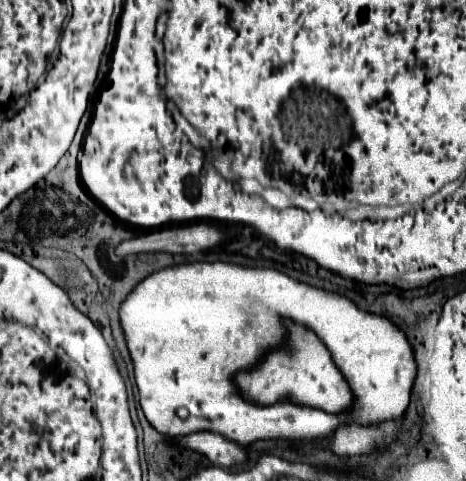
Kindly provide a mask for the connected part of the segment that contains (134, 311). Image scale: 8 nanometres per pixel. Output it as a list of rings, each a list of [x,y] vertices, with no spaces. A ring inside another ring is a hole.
[[[193,262],[193,264],[175,264],[175,266],[169,266],[169,268],[163,268],[163,270],[157,270],[157,272],[149,274],[147,278],[143,278],[125,296],[125,300],[123,300],[121,308],[119,308],[119,320],[121,320],[121,330],[123,330],[123,336],[125,336],[125,344],[127,344],[127,350],[129,350],[131,360],[133,360],[133,368],[135,368],[135,384],[139,388],[139,404],[141,404],[141,408],[145,412],[147,422],[159,434],[165,434],[165,436],[185,436],[185,434],[199,432],[199,430],[213,430],[213,432],[219,432],[219,434],[227,436],[229,440],[237,440],[239,444],[251,444],[255,440],[299,440],[299,438],[309,438],[309,436],[311,438],[315,438],[315,436],[327,436],[339,424],[343,424],[347,420],[355,420],[355,422],[367,426],[367,424],[377,424],[377,422],[383,422],[383,420],[389,420],[389,418],[403,416],[403,412],[407,410],[409,400],[411,400],[413,382],[417,378],[415,352],[413,352],[413,348],[411,348],[411,344],[407,340],[407,334],[395,322],[391,322],[385,316],[371,314],[371,312],[365,312],[365,310],[357,308],[355,302],[351,302],[343,294],[309,286],[309,284],[305,284],[301,280],[295,280],[295,278],[287,276],[281,270],[275,270],[275,268],[251,268],[251,266],[233,264],[233,262]],[[281,318],[291,318],[297,324],[303,324],[303,326],[311,328],[325,342],[325,346],[331,350],[331,356],[333,356],[335,364],[341,368],[341,372],[345,374],[345,378],[347,378],[347,382],[351,386],[351,390],[355,392],[355,410],[349,416],[333,416],[333,414],[327,414],[323,410],[315,410],[315,408],[307,408],[307,406],[297,406],[297,404],[291,404],[291,402],[277,402],[277,404],[271,404],[271,406],[265,406],[263,408],[263,406],[255,406],[251,402],[245,402],[241,398],[239,390],[233,384],[233,376],[235,376],[237,370],[247,370],[253,364],[257,364],[257,360],[261,358],[261,354],[265,354],[273,346],[279,346],[279,344],[285,342],[287,330],[281,324]]]

